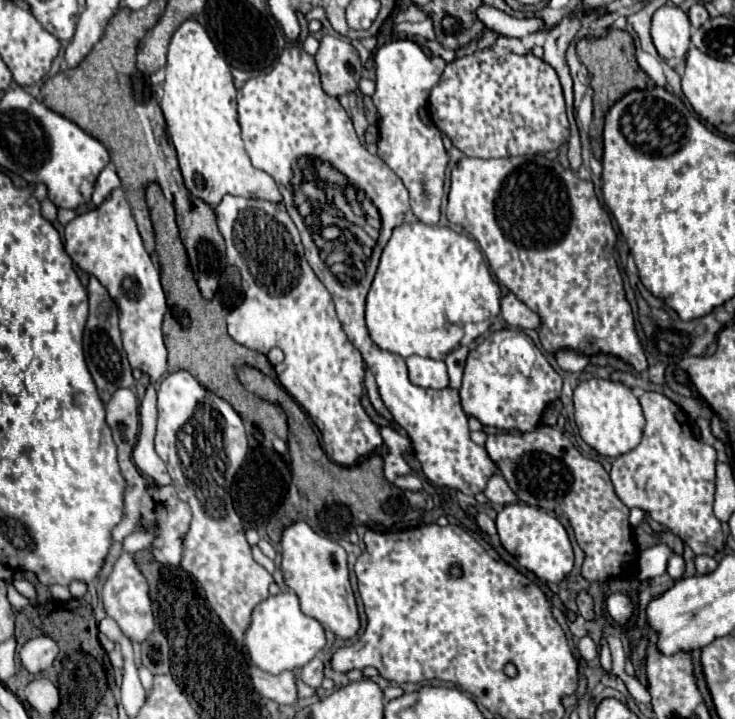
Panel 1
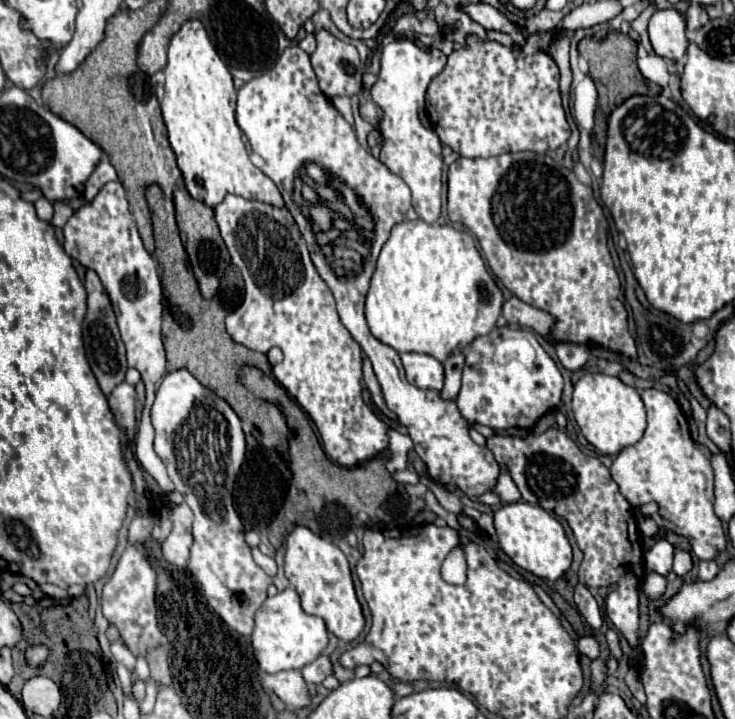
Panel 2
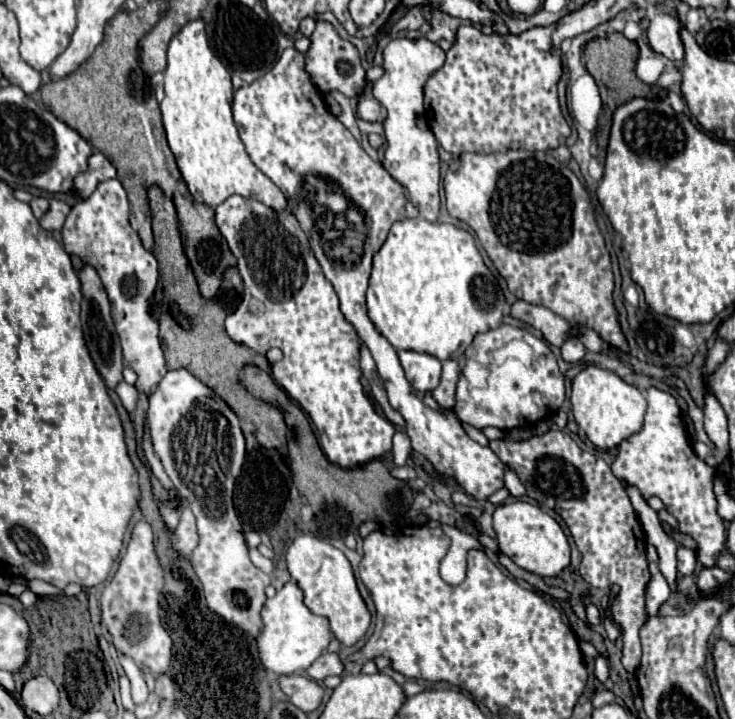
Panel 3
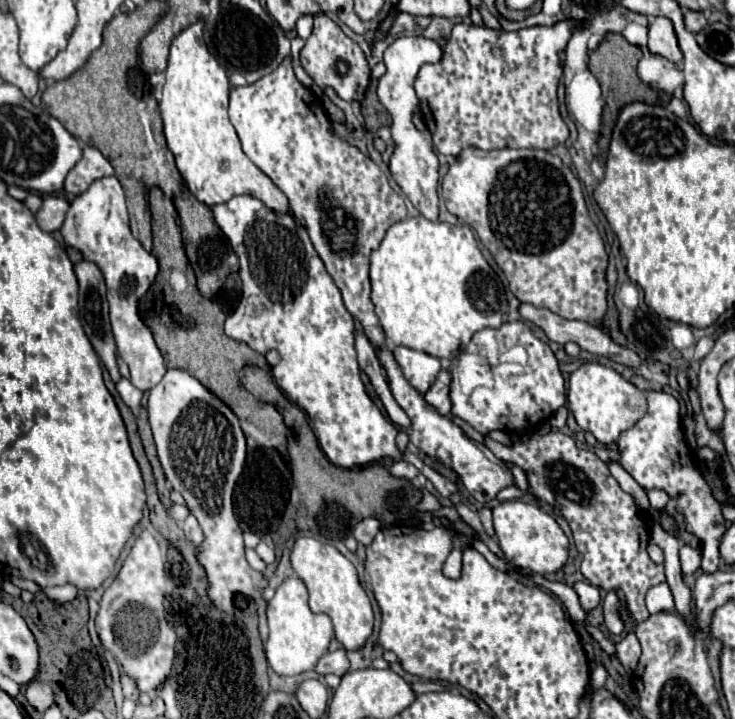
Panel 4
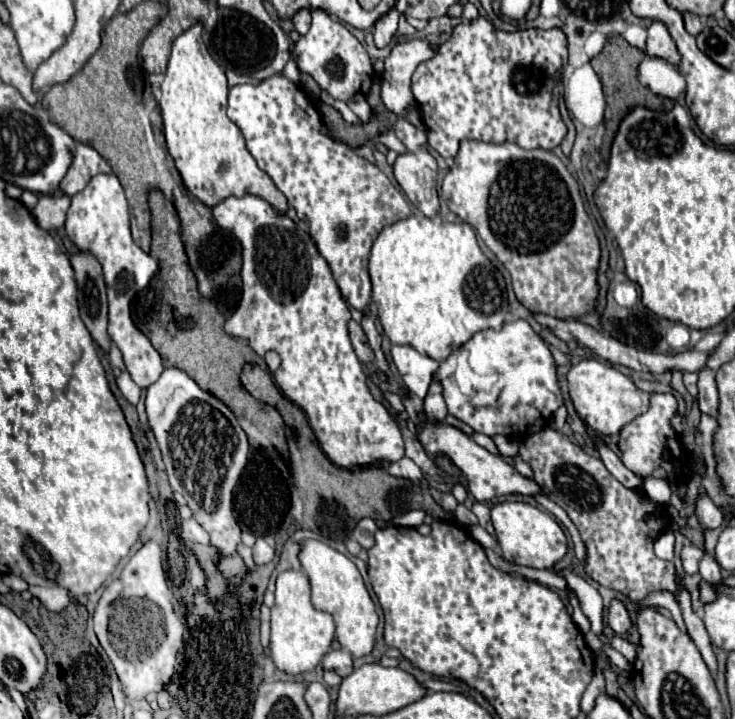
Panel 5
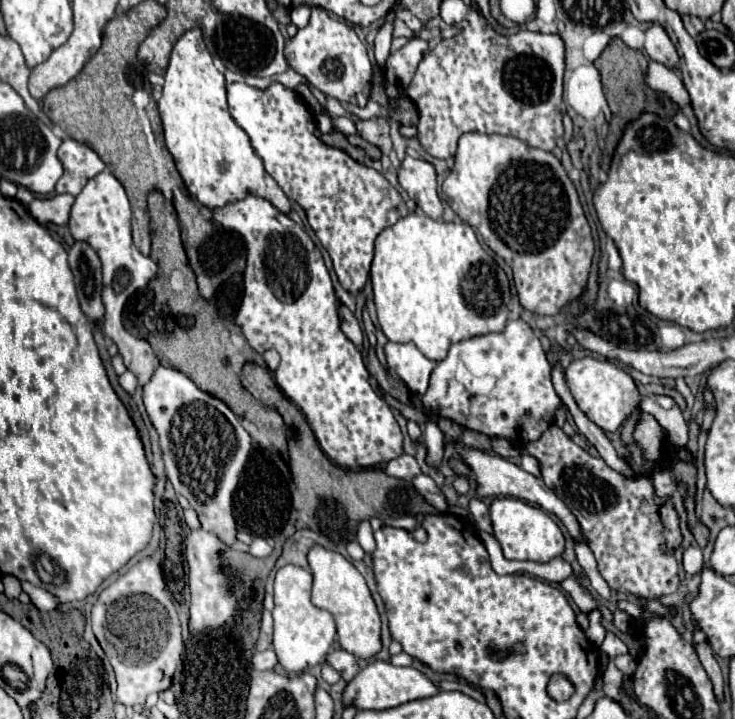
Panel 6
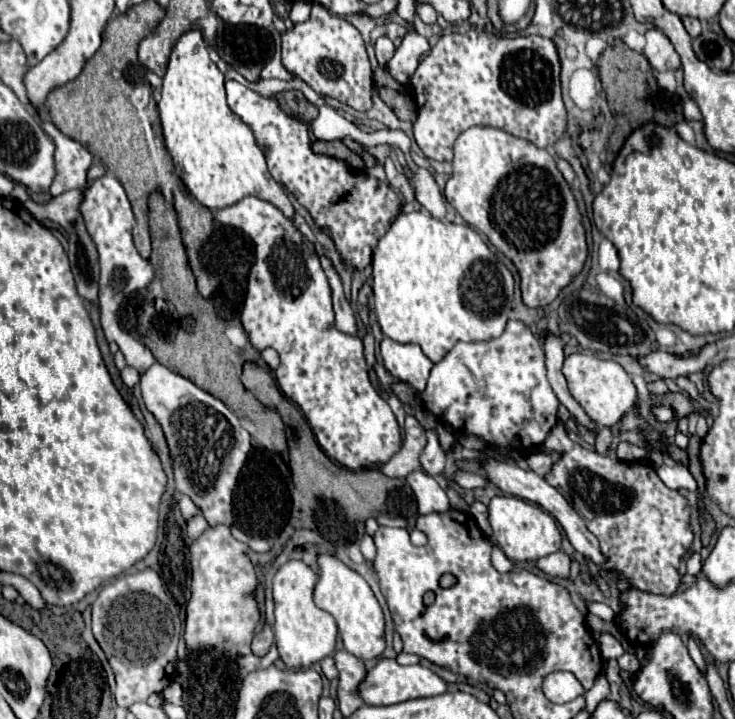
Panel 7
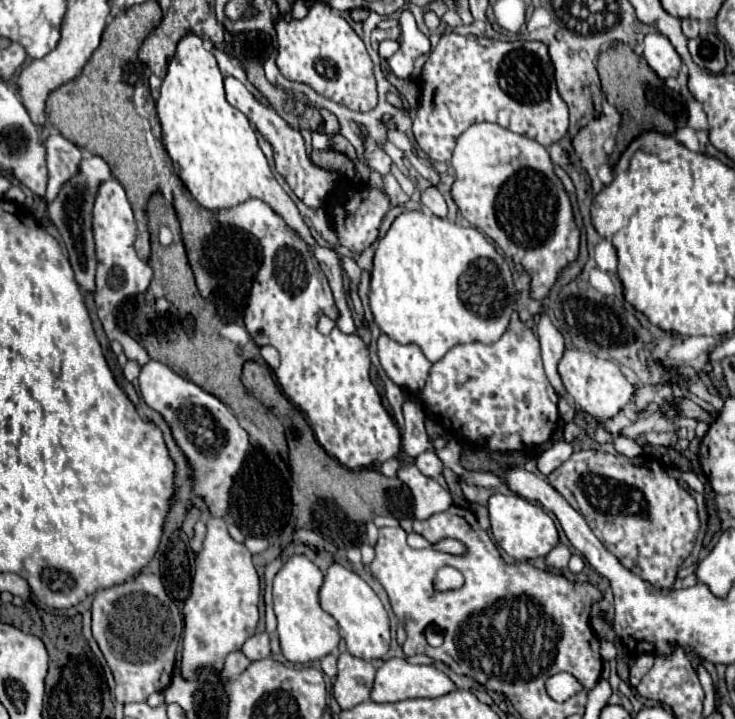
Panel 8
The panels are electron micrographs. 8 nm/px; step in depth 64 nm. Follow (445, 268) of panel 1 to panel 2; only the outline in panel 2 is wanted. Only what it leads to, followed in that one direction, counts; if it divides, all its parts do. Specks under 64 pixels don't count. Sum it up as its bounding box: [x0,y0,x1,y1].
[366,220,504,362]

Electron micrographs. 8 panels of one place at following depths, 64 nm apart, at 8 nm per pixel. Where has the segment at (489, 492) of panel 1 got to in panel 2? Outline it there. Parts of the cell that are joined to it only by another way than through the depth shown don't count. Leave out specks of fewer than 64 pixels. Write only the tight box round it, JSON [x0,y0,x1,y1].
[492,470,520,504]

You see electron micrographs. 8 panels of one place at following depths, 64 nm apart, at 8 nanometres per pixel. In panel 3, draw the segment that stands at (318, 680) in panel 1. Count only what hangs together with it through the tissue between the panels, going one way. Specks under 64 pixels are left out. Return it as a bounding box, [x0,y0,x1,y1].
[306,652,342,680]

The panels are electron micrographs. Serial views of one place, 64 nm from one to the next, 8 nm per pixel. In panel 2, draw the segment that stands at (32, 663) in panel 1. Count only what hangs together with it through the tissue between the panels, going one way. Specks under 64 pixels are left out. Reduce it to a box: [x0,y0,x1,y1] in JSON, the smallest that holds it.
[26,644,50,666]

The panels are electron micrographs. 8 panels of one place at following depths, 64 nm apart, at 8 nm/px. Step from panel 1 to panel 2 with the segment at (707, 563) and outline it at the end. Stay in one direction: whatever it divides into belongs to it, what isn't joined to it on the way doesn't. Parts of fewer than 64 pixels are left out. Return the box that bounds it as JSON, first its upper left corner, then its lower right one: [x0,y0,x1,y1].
[698,560,718,580]

